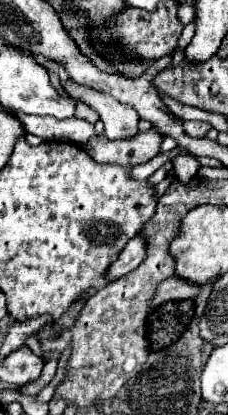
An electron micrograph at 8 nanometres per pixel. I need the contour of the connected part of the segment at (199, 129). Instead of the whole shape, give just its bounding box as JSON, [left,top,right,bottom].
[182,121,210,139]

